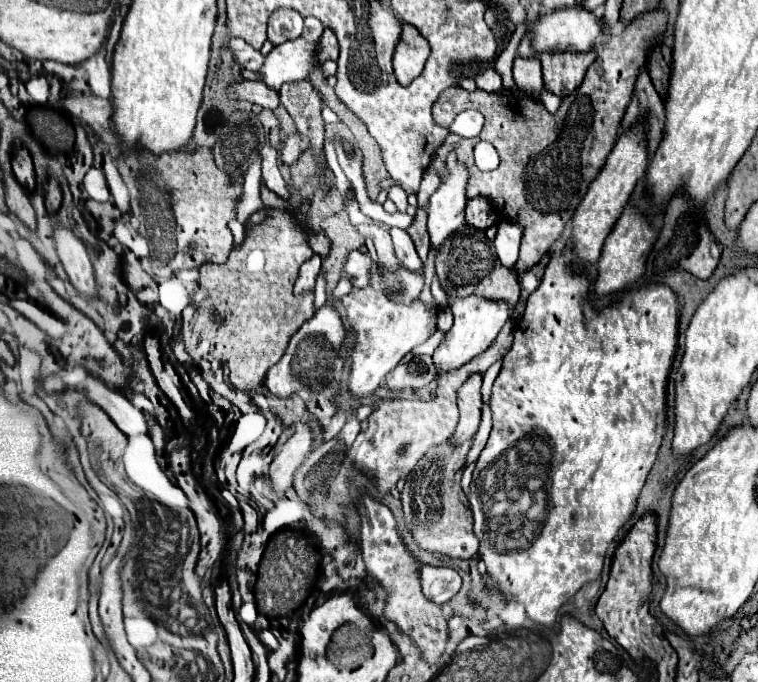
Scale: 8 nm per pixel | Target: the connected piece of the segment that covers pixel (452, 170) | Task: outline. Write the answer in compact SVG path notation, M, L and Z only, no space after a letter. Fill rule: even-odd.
M449 153L447 157L449 165L449 177L439 185L439 189L431 195L427 213L427 229L431 237L431 247L435 253L439 253L441 245L455 235L463 227L463 215L465 215L465 183L467 183L467 171L457 163L455 153Z

